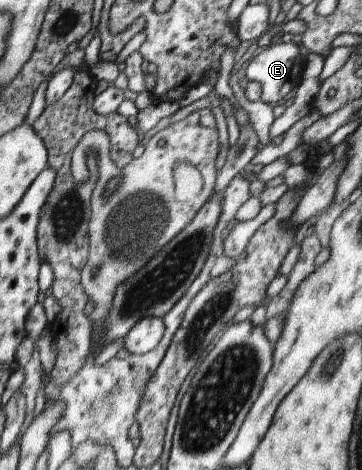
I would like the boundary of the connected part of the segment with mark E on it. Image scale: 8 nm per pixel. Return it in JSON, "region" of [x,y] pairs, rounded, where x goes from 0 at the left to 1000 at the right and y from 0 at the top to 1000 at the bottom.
{"region":[[[771,85],[710,111],[674,147],[674,168],[713,177],[718,215],[762,219],[826,177],[843,111],[804,85]]]}

